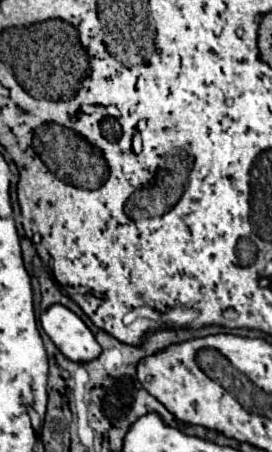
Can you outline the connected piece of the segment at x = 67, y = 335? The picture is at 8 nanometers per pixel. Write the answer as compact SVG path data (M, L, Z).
M52 304L42 316L40 324L58 350L74 362L90 362L98 358L100 344L96 342L84 320L62 304Z

